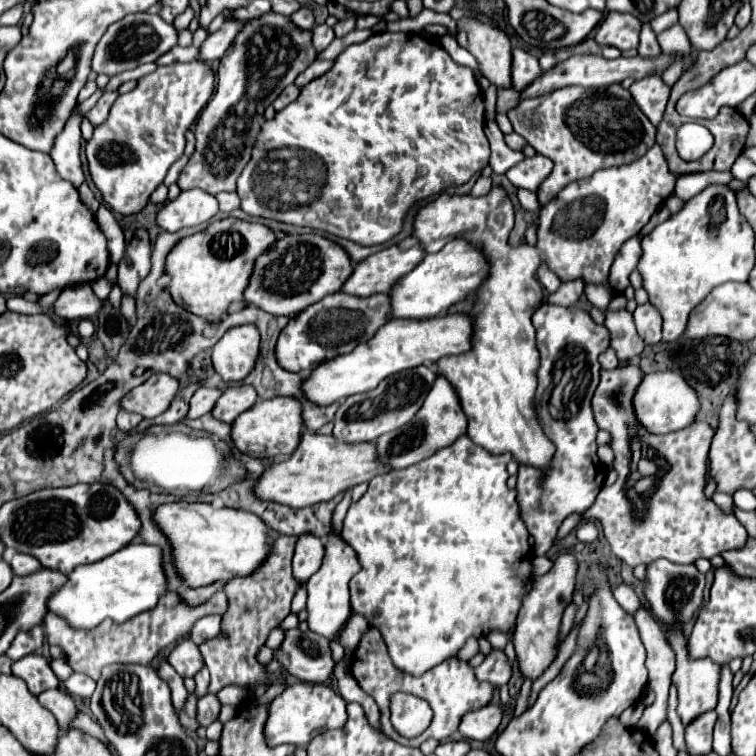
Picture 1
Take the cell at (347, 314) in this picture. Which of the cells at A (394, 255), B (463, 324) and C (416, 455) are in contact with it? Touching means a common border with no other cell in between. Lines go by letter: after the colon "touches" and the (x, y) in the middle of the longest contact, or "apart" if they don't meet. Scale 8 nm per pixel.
A: touches (362, 295)
B: touches (355, 346)
C: apart

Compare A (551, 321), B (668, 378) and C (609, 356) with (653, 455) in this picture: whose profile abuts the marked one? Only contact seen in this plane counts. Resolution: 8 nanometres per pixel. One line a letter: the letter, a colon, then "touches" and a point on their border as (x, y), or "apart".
A: touches (591, 400)
B: touches (643, 424)
C: touches (611, 369)

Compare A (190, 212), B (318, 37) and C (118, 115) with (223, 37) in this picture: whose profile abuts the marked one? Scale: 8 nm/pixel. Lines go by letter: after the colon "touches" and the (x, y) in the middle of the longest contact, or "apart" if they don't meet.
A: apart
B: apart
C: touches (204, 62)

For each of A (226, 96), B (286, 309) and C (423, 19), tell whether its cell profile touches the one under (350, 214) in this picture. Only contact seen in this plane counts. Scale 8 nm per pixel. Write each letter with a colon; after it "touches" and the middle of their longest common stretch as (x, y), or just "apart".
A: touches (250, 155)
B: touches (324, 233)
C: touches (403, 31)

